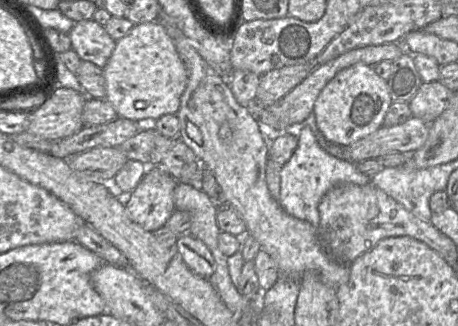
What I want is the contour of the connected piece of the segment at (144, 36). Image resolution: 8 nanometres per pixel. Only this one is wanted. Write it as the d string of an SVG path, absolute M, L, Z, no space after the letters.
M160 21L136 24L125 37L116 41L112 55L103 68L103 75L106 85L105 99L114 107L118 117L142 125L150 125L166 114L176 115L188 81L187 69Z

